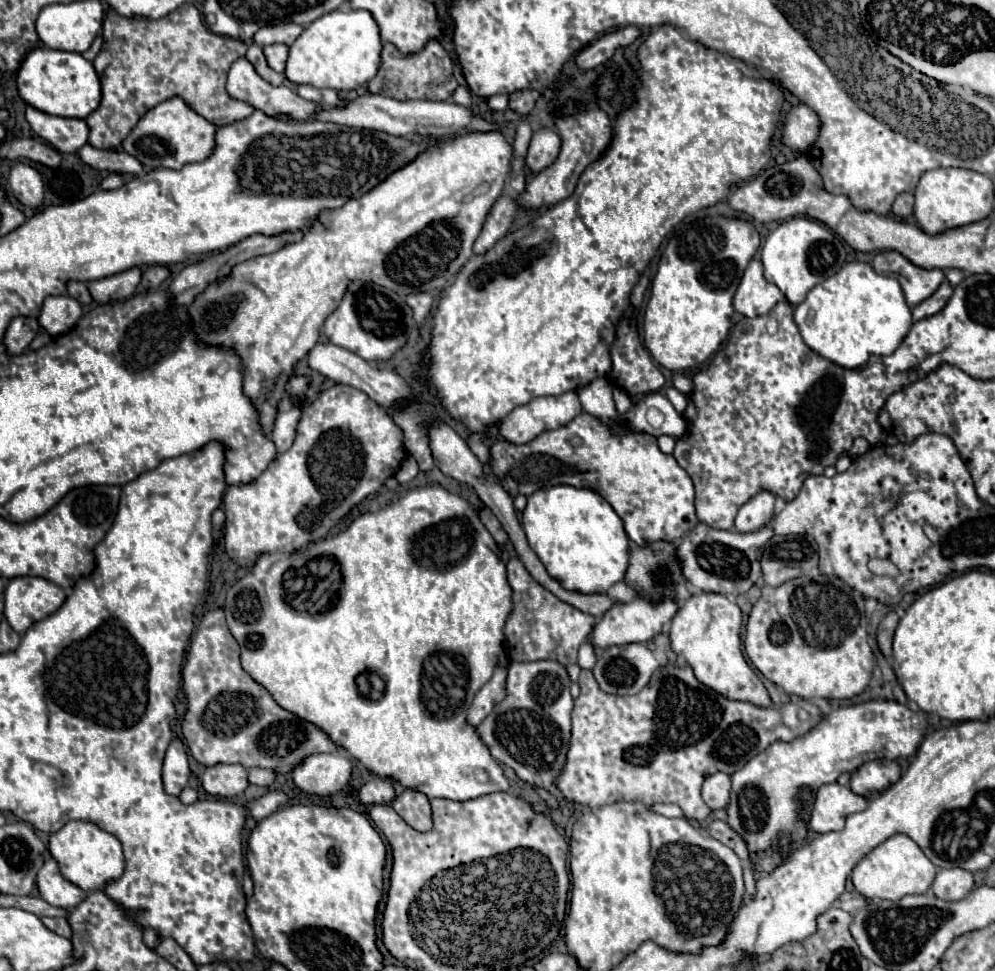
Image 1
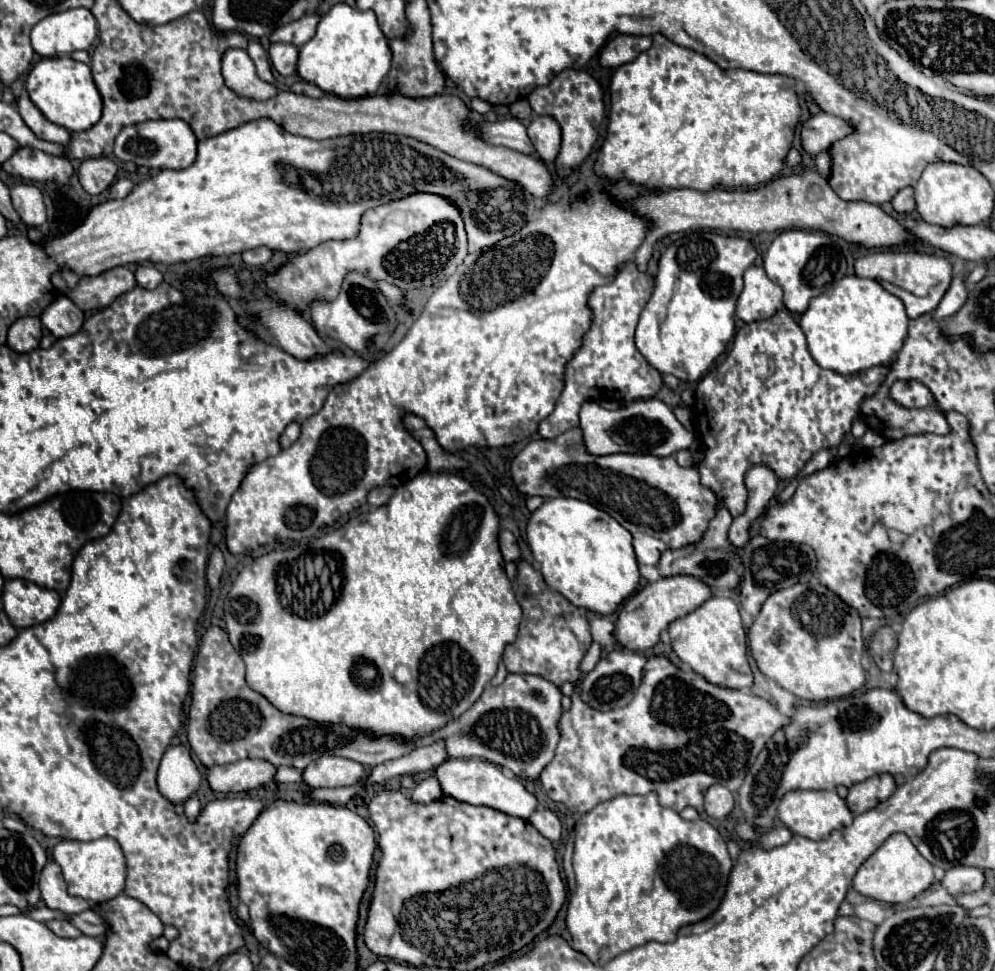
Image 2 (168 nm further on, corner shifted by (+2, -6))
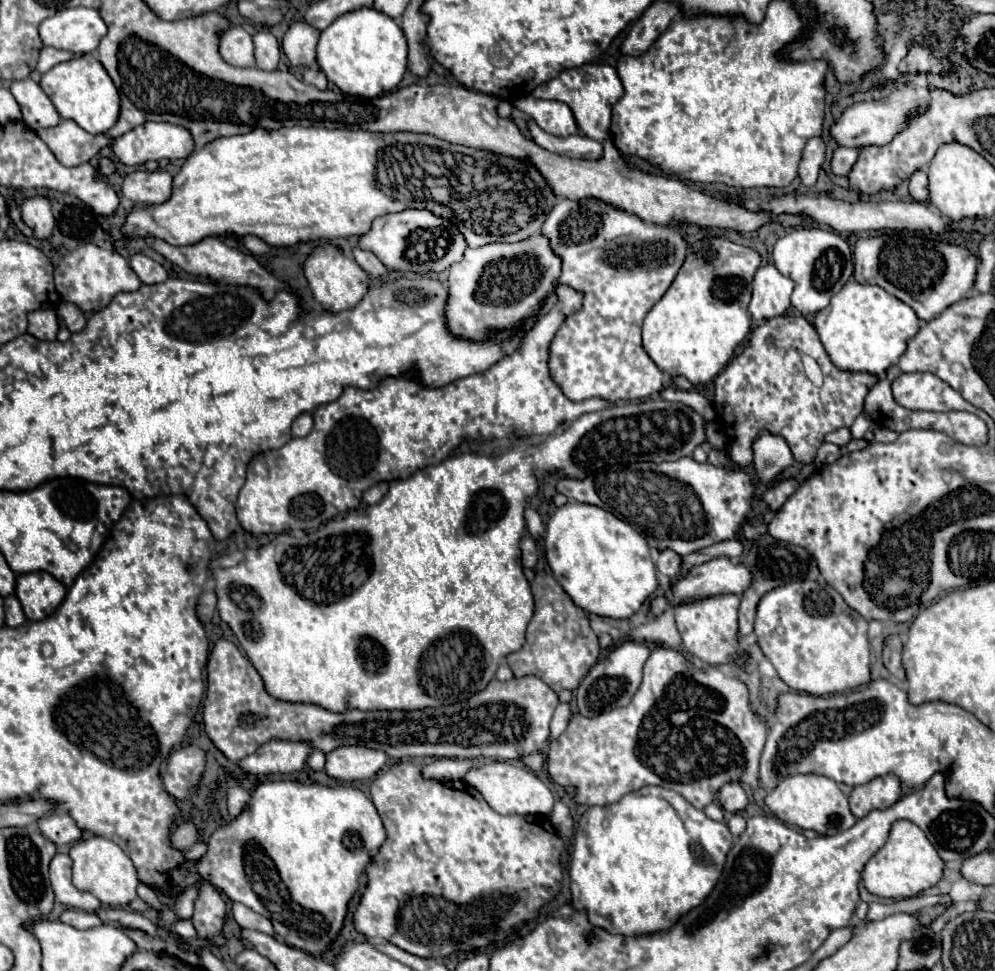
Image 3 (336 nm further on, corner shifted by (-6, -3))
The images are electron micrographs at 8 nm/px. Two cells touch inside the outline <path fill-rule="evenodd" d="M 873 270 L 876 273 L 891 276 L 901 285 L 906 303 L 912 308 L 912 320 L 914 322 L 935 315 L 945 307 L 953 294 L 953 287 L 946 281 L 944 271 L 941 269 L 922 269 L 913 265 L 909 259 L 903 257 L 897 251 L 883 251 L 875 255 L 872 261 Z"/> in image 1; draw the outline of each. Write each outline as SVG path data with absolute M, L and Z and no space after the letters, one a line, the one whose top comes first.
M897 251L879 252L873 258L872 267L876 273L891 276L899 281L906 303L911 308L933 295L946 280L943 270L917 267Z
M944 280L933 295L924 299L919 305L913 306L912 320L917 322L920 319L935 315L945 307L947 301L951 298L951 294L953 294L953 287L949 285L948 281Z

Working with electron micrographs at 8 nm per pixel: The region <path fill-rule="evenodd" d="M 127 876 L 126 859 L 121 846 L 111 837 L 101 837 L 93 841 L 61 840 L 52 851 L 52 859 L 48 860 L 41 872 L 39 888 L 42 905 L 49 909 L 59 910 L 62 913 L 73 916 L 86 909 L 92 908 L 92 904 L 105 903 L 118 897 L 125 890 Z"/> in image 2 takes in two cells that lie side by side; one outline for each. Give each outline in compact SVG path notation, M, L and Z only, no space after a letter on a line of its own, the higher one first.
M111 837L93 841L61 840L52 851L52 860L60 865L67 892L92 904L105 903L125 890L127 868L121 846Z
M50 859L44 866L39 880L42 905L49 909L59 910L73 916L92 908L92 903L81 897L71 896L67 892L65 880L60 865Z

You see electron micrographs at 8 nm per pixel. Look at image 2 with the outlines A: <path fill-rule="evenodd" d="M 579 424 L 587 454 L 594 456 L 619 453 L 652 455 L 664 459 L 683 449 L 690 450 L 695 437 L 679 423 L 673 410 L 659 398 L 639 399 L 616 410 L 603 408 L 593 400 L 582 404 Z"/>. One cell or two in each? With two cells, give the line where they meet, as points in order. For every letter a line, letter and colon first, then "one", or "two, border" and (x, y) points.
A: one

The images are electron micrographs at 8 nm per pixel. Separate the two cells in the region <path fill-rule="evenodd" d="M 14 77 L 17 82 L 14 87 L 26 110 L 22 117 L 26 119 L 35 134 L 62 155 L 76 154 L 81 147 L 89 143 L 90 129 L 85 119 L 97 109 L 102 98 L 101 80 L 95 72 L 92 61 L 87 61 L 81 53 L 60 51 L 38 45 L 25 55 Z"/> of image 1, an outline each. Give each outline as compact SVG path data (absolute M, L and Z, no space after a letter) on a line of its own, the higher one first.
M38 45L25 55L14 77L17 82L14 87L21 103L49 115L86 119L101 102L102 89L99 75L95 72L92 61L87 61L81 53Z
M30 105L24 107L26 111L22 117L31 130L55 148L58 154L76 154L89 143L90 129L85 119L58 117L38 111Z

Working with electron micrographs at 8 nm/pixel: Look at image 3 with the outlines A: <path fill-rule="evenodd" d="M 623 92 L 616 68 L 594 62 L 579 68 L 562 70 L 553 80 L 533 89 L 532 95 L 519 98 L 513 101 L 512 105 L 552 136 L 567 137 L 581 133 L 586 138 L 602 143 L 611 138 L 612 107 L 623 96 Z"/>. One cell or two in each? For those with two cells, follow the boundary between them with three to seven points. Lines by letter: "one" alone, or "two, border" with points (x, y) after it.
A: two, border (532, 94), (538, 99), (548, 98), (562, 101), (570, 109), (580, 132)

